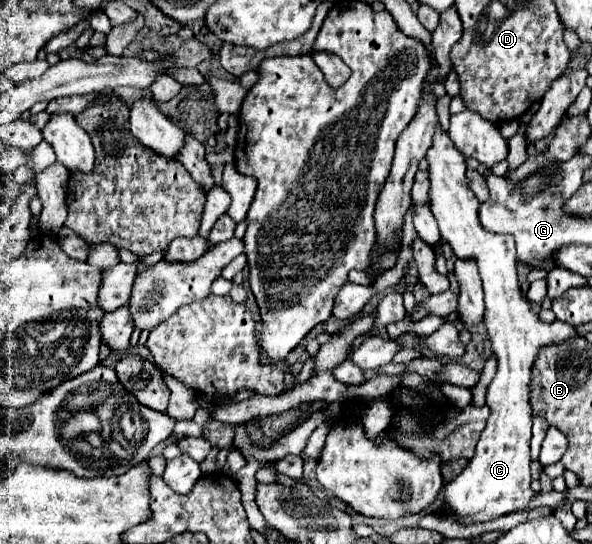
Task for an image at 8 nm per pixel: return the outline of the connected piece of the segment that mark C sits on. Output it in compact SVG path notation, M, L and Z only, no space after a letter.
M436 127L434 141L426 153L426 159L430 163L428 171L432 183L432 213L438 221L442 239L448 239L454 255L458 259L472 259L478 265L486 299L484 323L488 329L492 351L498 357L498 371L486 393L486 405L492 409L492 415L488 417L488 425L476 445L474 459L454 481L444 487L444 511L454 515L454 521L460 525L486 523L510 511L524 509L536 495L530 489L532 409L528 381L540 347L576 337L576 331L572 325L566 325L562 321L554 321L552 325L542 323L534 313L530 301L524 299L516 271L518 261L514 237L494 235L482 229L478 221L480 201L468 187L464 175L464 157L462 153L458 153L450 137L440 127Z

